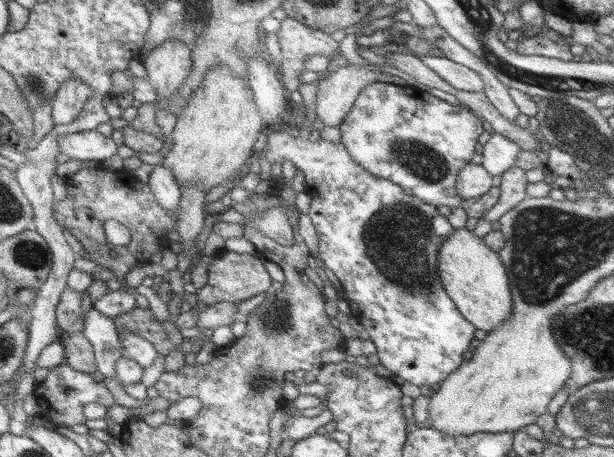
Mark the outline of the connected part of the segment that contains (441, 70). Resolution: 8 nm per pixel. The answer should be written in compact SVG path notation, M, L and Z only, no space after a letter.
M443 55L421 56L420 58L438 77L441 77L452 87L465 92L483 91L483 79L479 73L472 71L472 69L450 61Z

